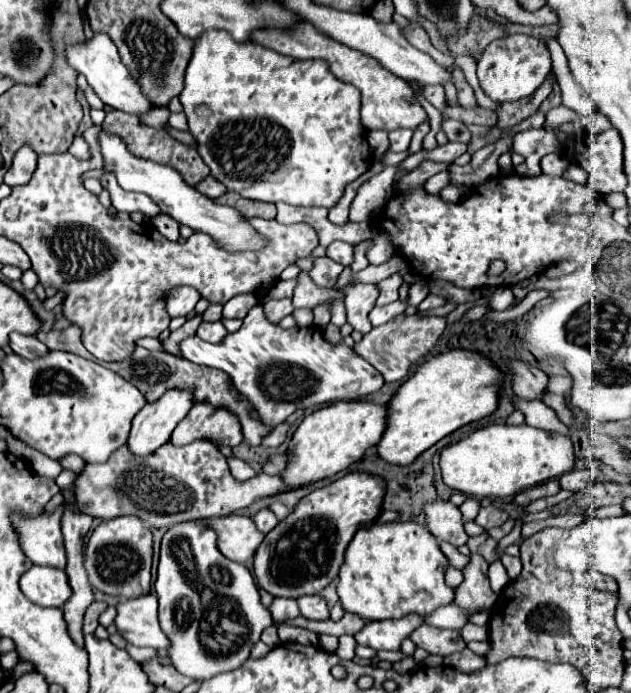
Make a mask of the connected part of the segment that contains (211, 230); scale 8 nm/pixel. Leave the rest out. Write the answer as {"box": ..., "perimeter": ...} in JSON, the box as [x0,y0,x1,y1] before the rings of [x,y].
{"box":[98,129,266,251],"perimeter":[[[100,129],[98,143],[100,143],[102,159],[104,159],[104,171],[114,173],[114,177],[122,189],[134,191],[134,193],[144,193],[144,195],[152,197],[152,201],[164,213],[174,217],[178,223],[184,223],[184,225],[192,227],[194,231],[202,231],[202,233],[212,235],[228,251],[246,251],[246,249],[256,251],[266,245],[264,237],[260,233],[256,233],[252,229],[252,225],[236,209],[226,207],[226,205],[218,205],[212,199],[208,199],[206,195],[202,195],[200,191],[196,191],[194,187],[186,185],[176,169],[132,155],[128,151],[126,143],[118,135],[108,133],[104,129]]]}

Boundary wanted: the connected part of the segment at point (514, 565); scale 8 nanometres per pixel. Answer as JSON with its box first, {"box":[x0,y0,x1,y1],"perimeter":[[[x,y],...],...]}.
{"box":[502,555,522,581],"perimeter":[[[502,555],[502,565],[506,567],[506,573],[508,577],[514,581],[518,575],[520,575],[520,569],[522,569],[522,563],[518,557],[510,557],[510,555]]]}

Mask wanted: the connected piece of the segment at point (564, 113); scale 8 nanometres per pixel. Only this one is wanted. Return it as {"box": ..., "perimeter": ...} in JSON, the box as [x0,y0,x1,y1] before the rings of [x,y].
{"box":[544,105,578,129],"perimeter":[[[558,105],[558,107],[552,107],[546,115],[546,123],[544,123],[544,129],[554,129],[562,123],[568,123],[568,121],[576,121],[578,119],[578,113],[564,107],[564,105]]]}

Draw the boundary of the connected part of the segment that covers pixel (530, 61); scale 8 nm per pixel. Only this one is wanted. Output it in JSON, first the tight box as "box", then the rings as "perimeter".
{"box":[478,35,550,103],"perimeter":[[[506,35],[486,47],[482,59],[478,61],[478,79],[482,91],[494,103],[508,103],[532,95],[544,83],[550,69],[550,51],[540,39],[530,35]]]}

